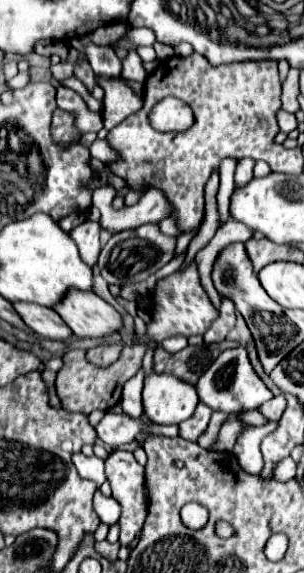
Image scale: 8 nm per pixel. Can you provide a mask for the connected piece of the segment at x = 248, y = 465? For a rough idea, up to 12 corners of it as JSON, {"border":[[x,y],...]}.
{"border":[[277,422],[247,426],[233,454],[241,468],[259,474],[264,466],[260,451],[265,434],[275,431]]}

